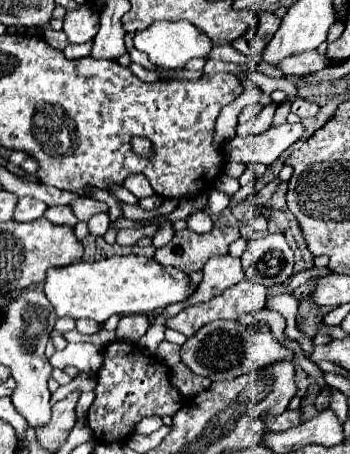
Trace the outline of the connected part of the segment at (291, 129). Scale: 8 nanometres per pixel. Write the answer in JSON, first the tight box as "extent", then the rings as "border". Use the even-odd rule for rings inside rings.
{"extent":[222,124,302,166],"border":[[[280,124],[272,126],[262,134],[254,134],[248,138],[236,136],[222,148],[222,156],[226,160],[242,162],[242,164],[266,164],[270,166],[286,148],[290,148],[302,136],[302,124]]]}

